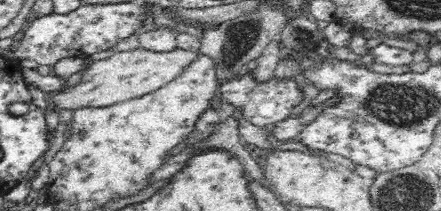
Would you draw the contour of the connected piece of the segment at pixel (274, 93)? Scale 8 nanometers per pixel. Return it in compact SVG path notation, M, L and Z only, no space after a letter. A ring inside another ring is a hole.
M251 72L233 81L223 83L220 86L219 95L235 108L244 108L245 119L257 127L270 127L272 124L281 122L291 117L293 109L303 98L301 88L293 79L291 81L277 81L277 79L259 85L253 81Z

